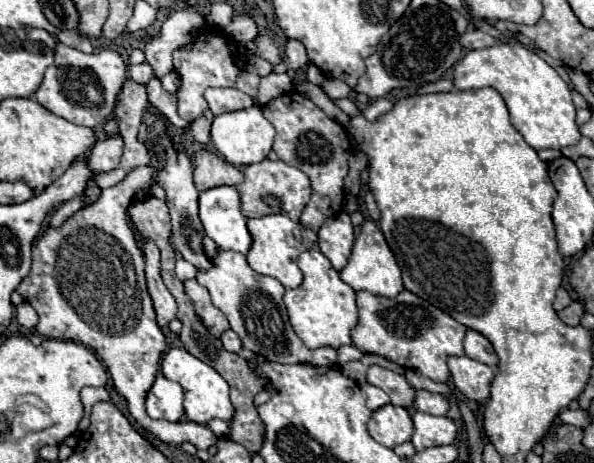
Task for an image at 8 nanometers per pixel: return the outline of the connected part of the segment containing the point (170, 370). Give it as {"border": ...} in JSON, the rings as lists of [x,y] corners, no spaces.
{"border":[[[171,348],[163,356],[161,372],[163,372],[165,378],[175,380],[175,382],[181,384],[181,388],[185,392],[185,414],[187,414],[187,418],[191,422],[209,424],[213,418],[219,418],[223,422],[231,422],[231,418],[233,418],[233,404],[229,400],[229,384],[209,364],[205,364],[199,358],[191,356],[183,348]]]}

